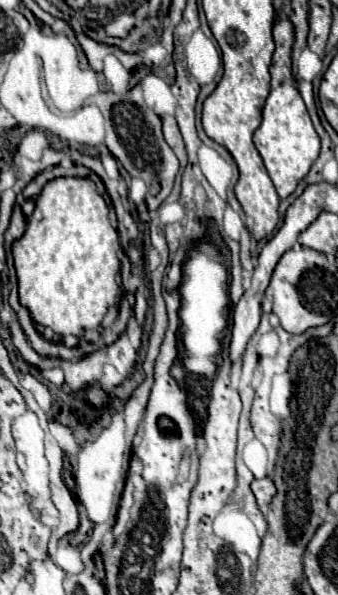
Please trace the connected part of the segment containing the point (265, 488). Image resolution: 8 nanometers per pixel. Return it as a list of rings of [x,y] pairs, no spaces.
[[[261,479],[261,481],[253,481],[251,483],[251,489],[253,489],[253,493],[255,493],[255,499],[257,499],[257,505],[259,507],[263,507],[263,505],[269,505],[269,501],[273,499],[273,495],[275,495],[275,485],[273,485],[273,481],[271,479]]]

